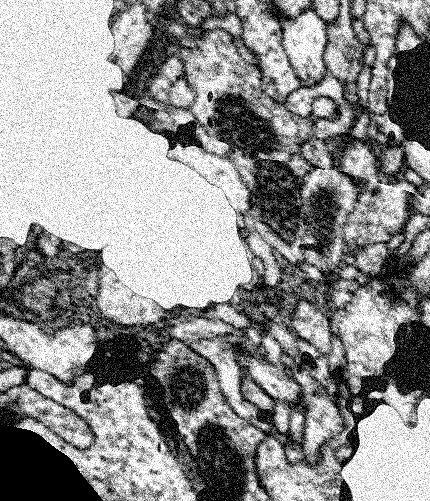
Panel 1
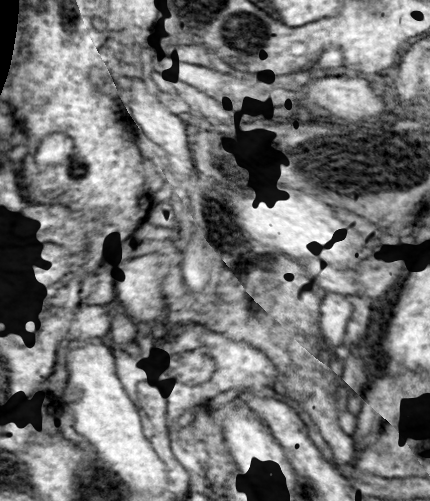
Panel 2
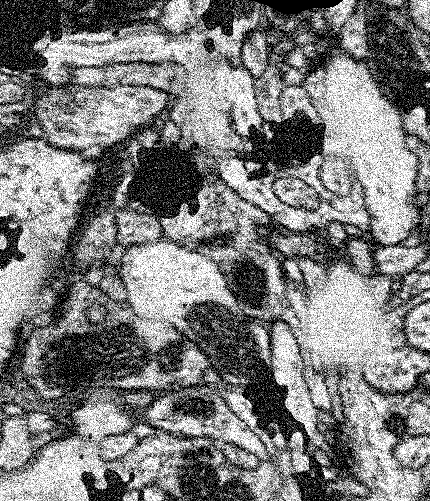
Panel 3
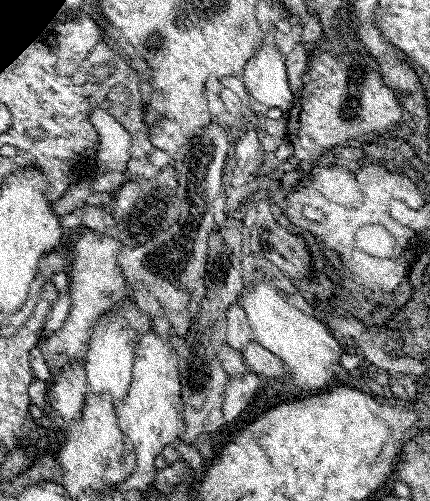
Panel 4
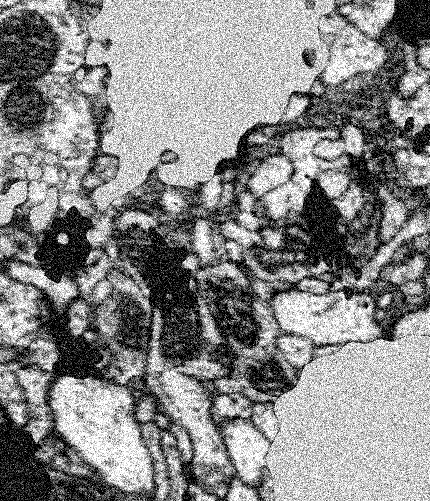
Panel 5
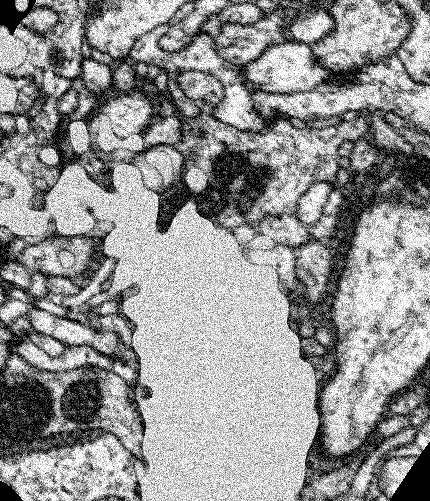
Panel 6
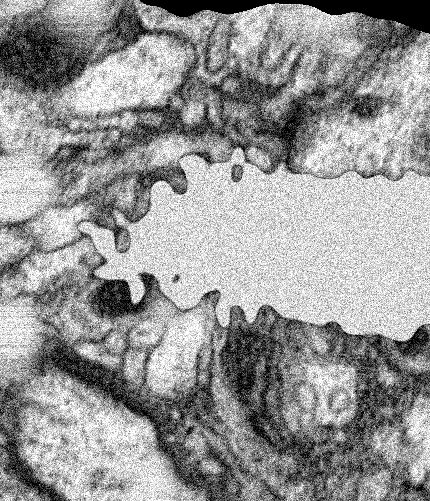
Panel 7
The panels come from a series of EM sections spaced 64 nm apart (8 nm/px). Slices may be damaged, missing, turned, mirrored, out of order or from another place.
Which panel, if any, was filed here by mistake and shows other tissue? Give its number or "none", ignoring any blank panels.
none

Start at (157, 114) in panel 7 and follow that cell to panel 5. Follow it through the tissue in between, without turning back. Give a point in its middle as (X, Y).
(147, 410)

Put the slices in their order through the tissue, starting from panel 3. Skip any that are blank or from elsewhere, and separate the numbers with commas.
3, 2, 6, 1, 7, 5, 4

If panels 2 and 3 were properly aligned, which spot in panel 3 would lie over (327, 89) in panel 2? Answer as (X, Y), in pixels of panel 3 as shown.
(122, 421)

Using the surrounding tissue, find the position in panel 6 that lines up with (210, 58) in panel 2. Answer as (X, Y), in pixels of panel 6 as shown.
(70, 358)

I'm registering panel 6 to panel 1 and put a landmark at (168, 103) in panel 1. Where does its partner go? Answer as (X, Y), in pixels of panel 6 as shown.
(307, 225)

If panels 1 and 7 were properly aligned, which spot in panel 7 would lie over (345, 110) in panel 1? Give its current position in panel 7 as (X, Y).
(117, 172)

